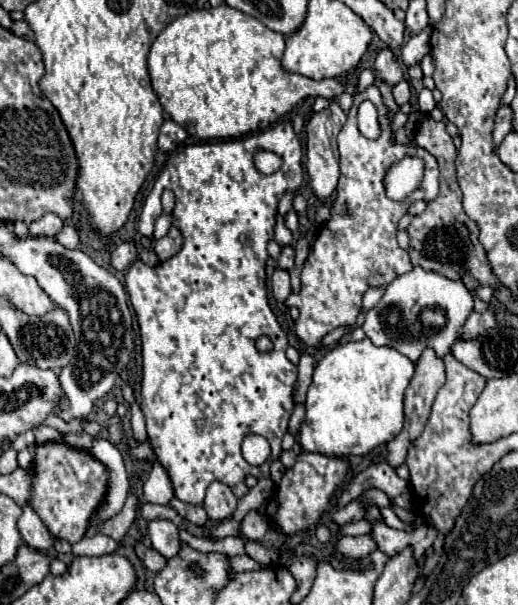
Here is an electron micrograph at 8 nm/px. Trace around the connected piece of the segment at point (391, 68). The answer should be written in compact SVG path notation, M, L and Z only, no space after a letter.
M388 47L378 53L378 57L376 57L376 61L374 61L374 69L376 69L378 75L380 75L386 83L390 83L390 85L396 85L396 83L404 77L402 65L398 63L394 51L390 51Z

